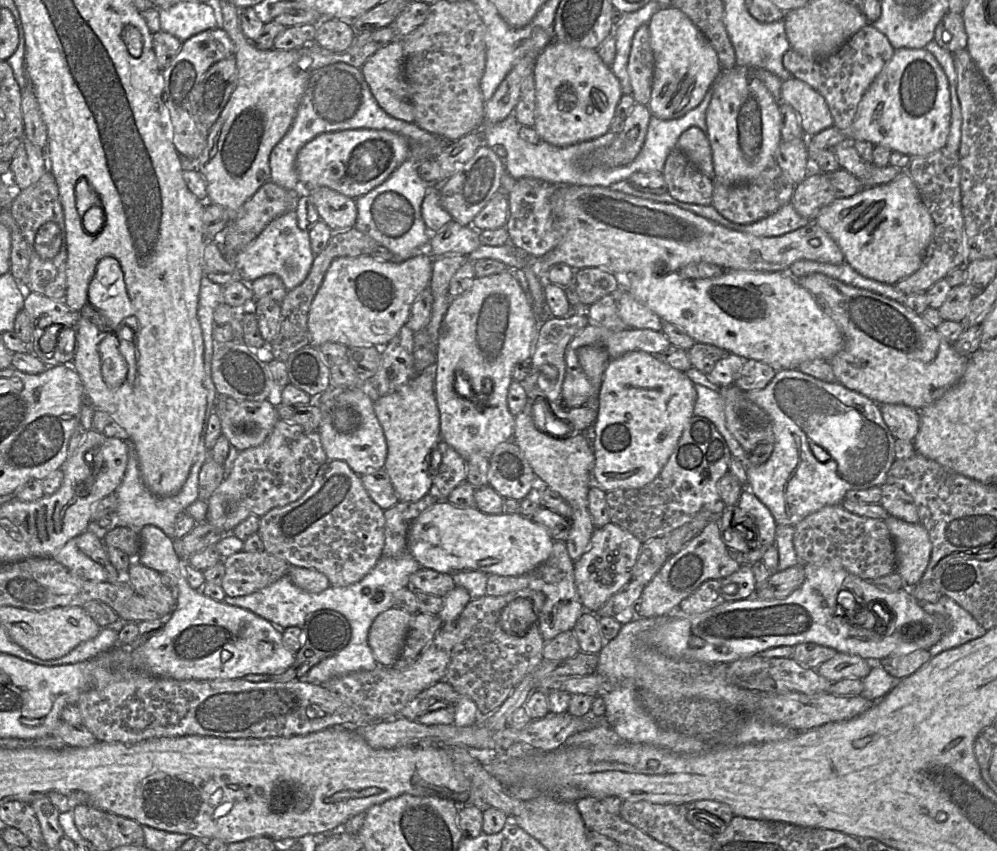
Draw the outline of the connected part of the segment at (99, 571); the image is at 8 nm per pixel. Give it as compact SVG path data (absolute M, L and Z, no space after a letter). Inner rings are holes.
M76 537L58 549L52 558L83 579L94 582L108 581L104 567L79 550Z

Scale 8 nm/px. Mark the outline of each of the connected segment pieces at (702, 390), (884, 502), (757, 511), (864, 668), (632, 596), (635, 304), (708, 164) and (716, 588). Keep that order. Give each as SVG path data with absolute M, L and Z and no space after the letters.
M697 384L697 393L694 415L709 419L722 435L731 434L726 425L725 404L719 390Z
M887 482L882 486L880 504L891 516L912 524L920 523L912 497L896 484Z
M749 489L742 491L737 507L755 523L759 546L775 544L777 523L770 510Z
M838 652L833 658L820 664L816 671L834 683L842 679L864 679L872 670L873 662L857 655Z
M632 579L606 603L594 613L597 617L611 617L622 625L632 622L636 618L635 605L646 585Z
M620 287L614 295L619 315L629 328L662 331L663 320L649 307L638 301L627 289Z
M690 127L679 137L677 147L708 178L713 179L712 151L708 137L701 129Z
M711 579L704 581L691 595L682 600L679 610L687 615L700 614L724 602L720 580Z

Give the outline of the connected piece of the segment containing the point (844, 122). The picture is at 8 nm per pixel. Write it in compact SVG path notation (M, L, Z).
M868 24L825 59L805 58L790 48L784 54L782 63L792 77L808 84L825 99L833 117L833 126L846 129L853 123L864 93L889 62L893 53L894 49L886 36L872 24Z

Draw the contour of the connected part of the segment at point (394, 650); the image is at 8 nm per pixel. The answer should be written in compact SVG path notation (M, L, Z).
M395 606L373 621L368 644L378 665L392 666L398 659L414 615Z

